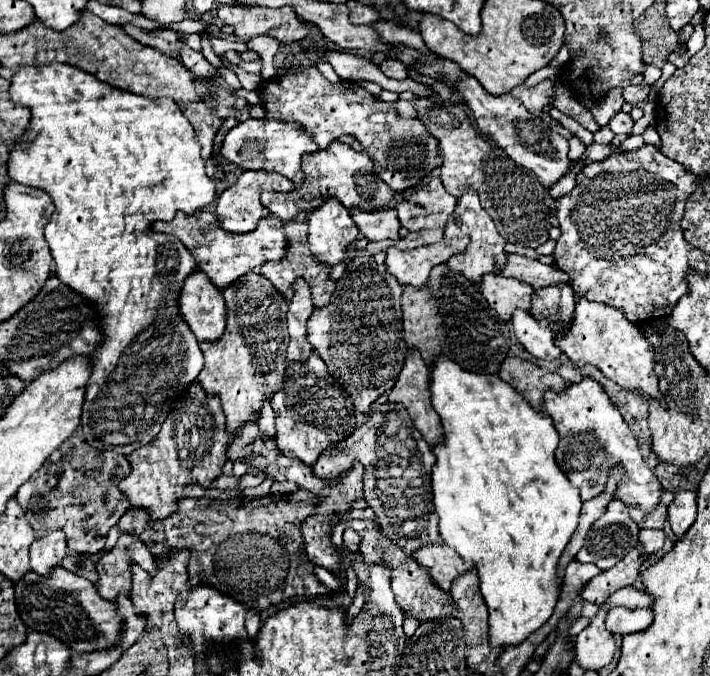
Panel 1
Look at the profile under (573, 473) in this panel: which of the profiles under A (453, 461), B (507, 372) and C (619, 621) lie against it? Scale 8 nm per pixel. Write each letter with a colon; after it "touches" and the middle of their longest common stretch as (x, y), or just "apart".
A: touches (556, 460)
B: touches (552, 389)
C: apart

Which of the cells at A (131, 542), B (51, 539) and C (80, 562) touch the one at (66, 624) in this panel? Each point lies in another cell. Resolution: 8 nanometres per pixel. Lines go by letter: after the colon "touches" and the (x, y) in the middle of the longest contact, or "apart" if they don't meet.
A: touches (99, 593)
B: touches (44, 574)
C: touches (77, 573)

